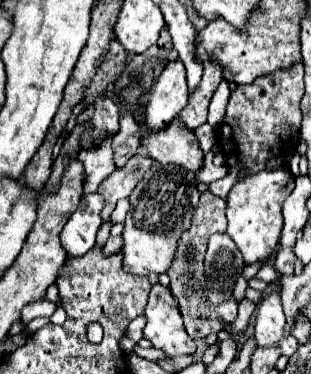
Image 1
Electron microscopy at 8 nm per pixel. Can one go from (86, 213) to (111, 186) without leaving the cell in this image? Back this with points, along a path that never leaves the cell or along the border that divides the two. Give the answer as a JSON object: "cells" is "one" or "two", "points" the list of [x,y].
{"cells":"two","points":[[98,190],[100,193],[102,193],[102,195],[105,195],[104,210],[102,214],[103,222]]}

